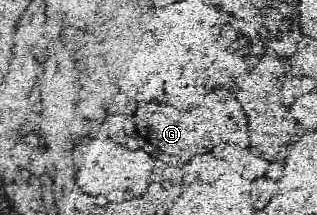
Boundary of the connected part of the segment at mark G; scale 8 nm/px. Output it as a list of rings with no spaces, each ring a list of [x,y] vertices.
[[[225,89],[207,93],[201,105],[189,111],[179,111],[171,105],[157,105],[157,103],[139,105],[135,115],[135,127],[149,155],[153,155],[163,163],[177,163],[179,167],[183,167],[195,155],[211,151],[217,143],[233,143],[235,147],[241,149],[249,147],[247,117],[241,111],[237,99]]]

